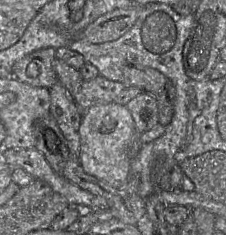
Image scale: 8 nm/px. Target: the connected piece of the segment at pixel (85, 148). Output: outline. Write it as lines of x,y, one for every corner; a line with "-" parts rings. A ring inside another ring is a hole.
112,102
90,107
83,113
79,128
79,162
83,170
112,187
125,187
129,180
131,139
135,132
134,120
125,105

